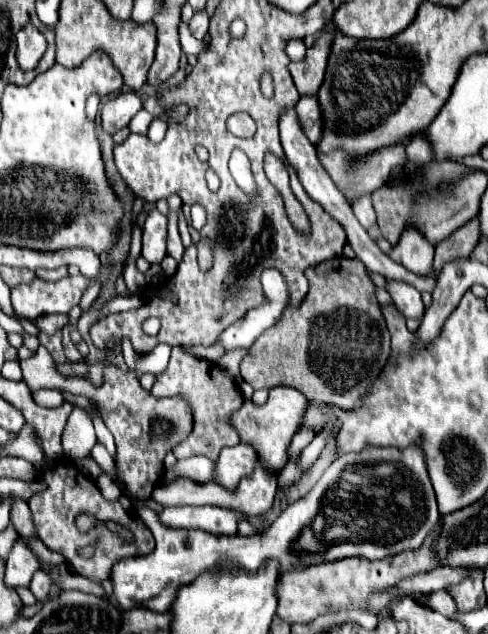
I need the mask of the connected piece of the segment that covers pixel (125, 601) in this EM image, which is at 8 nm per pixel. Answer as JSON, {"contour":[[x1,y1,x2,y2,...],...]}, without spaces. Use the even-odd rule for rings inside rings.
{"contour":[[365,446,361,452,351,452,339,456,319,478,319,482,295,504,291,504,267,530,255,536,215,536,203,530,183,530,169,528,159,522,157,514,147,506,137,506,137,514,149,522,149,530,155,536,157,548,149,556,127,558,115,564,111,572,113,580,113,596,125,610,131,608,147,608,153,612,169,612,173,600,181,586,191,584,201,572,217,566,219,560,235,560,245,572,257,572,261,562,269,558,279,558,281,572,293,568,293,564,321,564,325,560,337,560,345,556,365,556,369,560,383,560,387,556,399,554,403,550,415,550,423,544,429,532,439,522,439,512,435,504,435,492,431,488,431,480,427,476,423,450,409,446,405,450,399,448,375,448]]}

